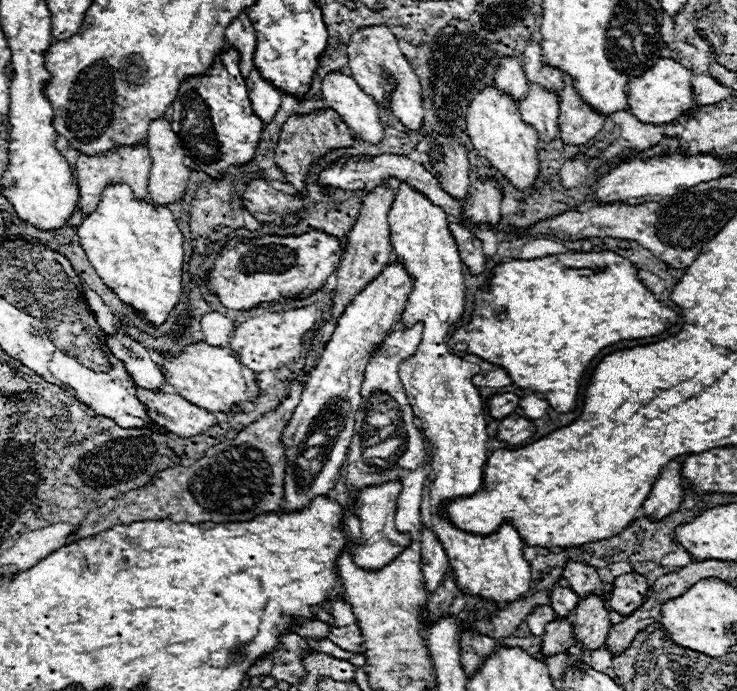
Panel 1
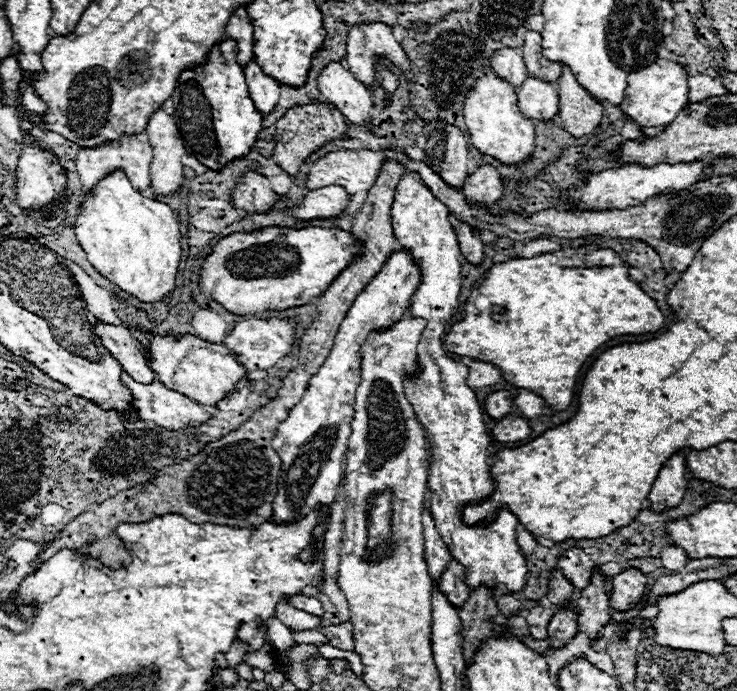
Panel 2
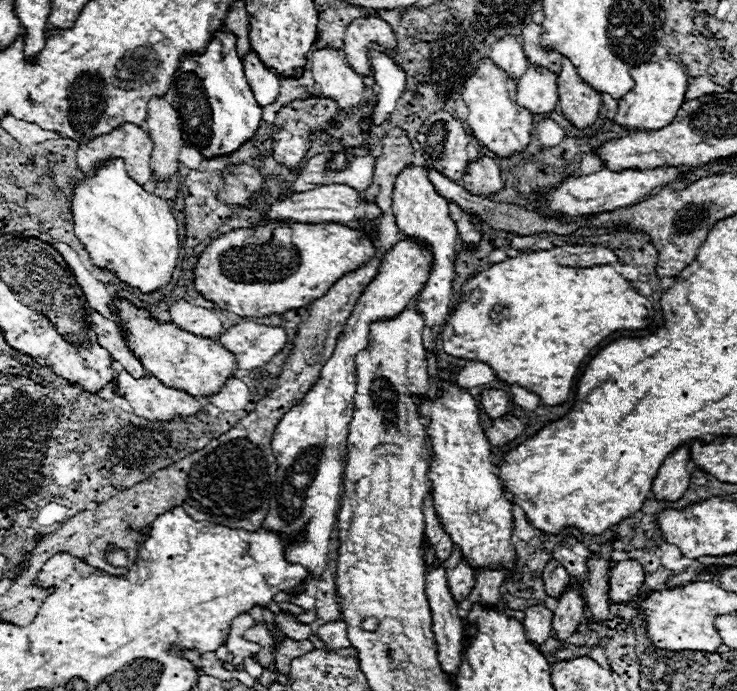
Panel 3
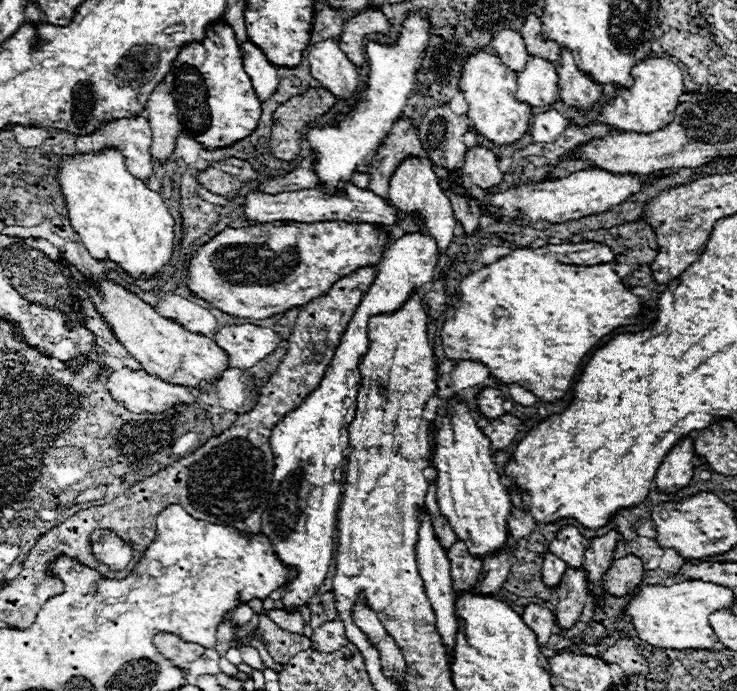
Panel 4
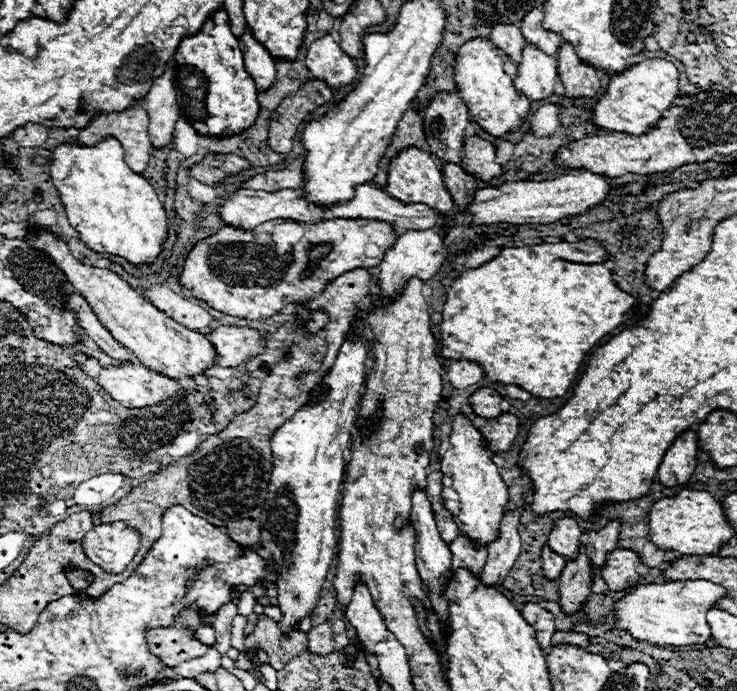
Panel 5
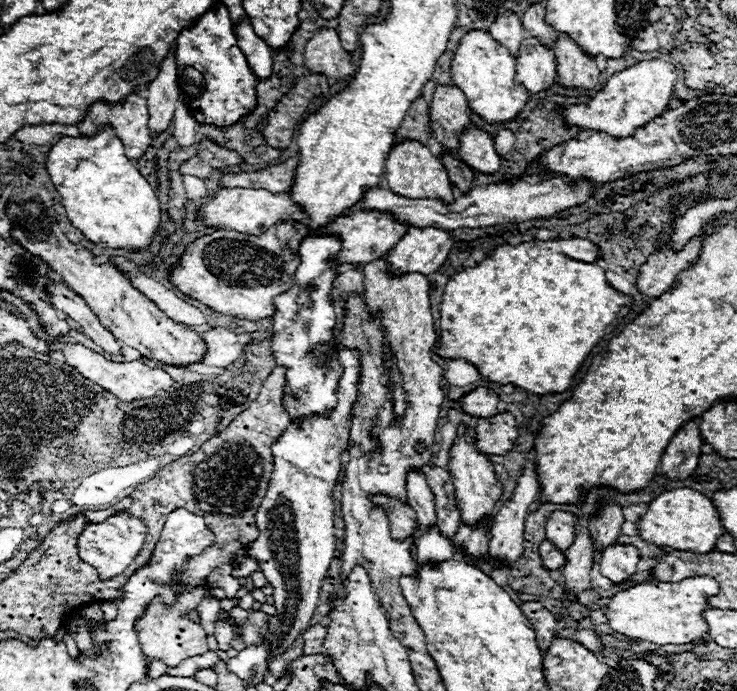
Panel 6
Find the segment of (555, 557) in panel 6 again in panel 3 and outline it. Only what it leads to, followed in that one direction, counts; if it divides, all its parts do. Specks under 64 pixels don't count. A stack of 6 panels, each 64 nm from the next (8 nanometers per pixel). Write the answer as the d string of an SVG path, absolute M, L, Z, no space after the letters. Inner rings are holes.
M556 560L548 562L548 566L544 568L544 574L542 574L542 580L544 580L546 594L552 598L560 598L560 592L564 592L570 586L568 572Z

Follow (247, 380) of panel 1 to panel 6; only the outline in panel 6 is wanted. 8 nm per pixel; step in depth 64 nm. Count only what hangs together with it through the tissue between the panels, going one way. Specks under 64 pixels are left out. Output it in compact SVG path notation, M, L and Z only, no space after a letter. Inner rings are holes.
M30 202L22 208L10 204L8 216L14 222L12 240L16 240L30 254L42 258L76 294L80 294L88 302L88 306L92 306L100 322L104 322L104 326L108 326L108 330L112 330L112 334L116 334L120 342L136 348L142 358L150 358L168 366L190 366L206 356L206 342L198 332L168 318L114 266L96 266L92 254L88 250L78 250L76 244L68 242L66 234L60 232L60 226L54 220L46 218L38 204Z

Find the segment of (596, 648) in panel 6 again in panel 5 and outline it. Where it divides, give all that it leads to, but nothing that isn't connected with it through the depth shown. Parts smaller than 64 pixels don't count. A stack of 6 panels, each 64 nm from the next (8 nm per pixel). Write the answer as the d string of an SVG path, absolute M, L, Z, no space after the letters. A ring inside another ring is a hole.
M556 632L552 638L552 646L556 644L576 644L586 648L588 646L588 636L580 634L580 632Z

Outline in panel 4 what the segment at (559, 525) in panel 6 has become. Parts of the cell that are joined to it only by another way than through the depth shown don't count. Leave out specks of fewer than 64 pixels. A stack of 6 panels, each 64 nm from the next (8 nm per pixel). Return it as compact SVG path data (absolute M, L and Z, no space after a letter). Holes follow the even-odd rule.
M574 526L562 528L556 540L550 544L550 552L556 554L558 558L564 558L568 568L582 568L584 550L586 550L584 538Z

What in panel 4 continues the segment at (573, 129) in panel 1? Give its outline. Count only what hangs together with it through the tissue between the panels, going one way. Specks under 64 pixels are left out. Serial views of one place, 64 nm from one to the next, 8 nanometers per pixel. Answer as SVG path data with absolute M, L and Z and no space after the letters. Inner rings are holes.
M562 50L560 56L558 86L560 86L560 100L566 106L576 106L584 116L594 108L594 104L602 96L602 86L592 82L590 76L578 70L568 50Z

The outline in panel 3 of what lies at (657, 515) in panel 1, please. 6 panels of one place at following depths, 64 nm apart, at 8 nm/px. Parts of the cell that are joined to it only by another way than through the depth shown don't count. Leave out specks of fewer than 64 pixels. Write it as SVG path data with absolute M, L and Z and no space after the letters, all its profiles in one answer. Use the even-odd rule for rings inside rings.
M688 444L680 446L664 460L664 464L660 466L658 476L654 478L654 484L652 484L652 494L656 500L676 502L682 498L682 494L686 492L686 488L690 484L690 472L686 468L688 462L690 462Z

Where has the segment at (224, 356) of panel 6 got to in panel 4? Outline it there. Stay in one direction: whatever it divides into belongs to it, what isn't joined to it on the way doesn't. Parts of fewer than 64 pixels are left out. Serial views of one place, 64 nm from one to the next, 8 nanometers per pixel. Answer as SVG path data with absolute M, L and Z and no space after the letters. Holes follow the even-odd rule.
M238 324L216 332L214 342L228 354L232 368L252 368L276 350L280 334L264 326Z

